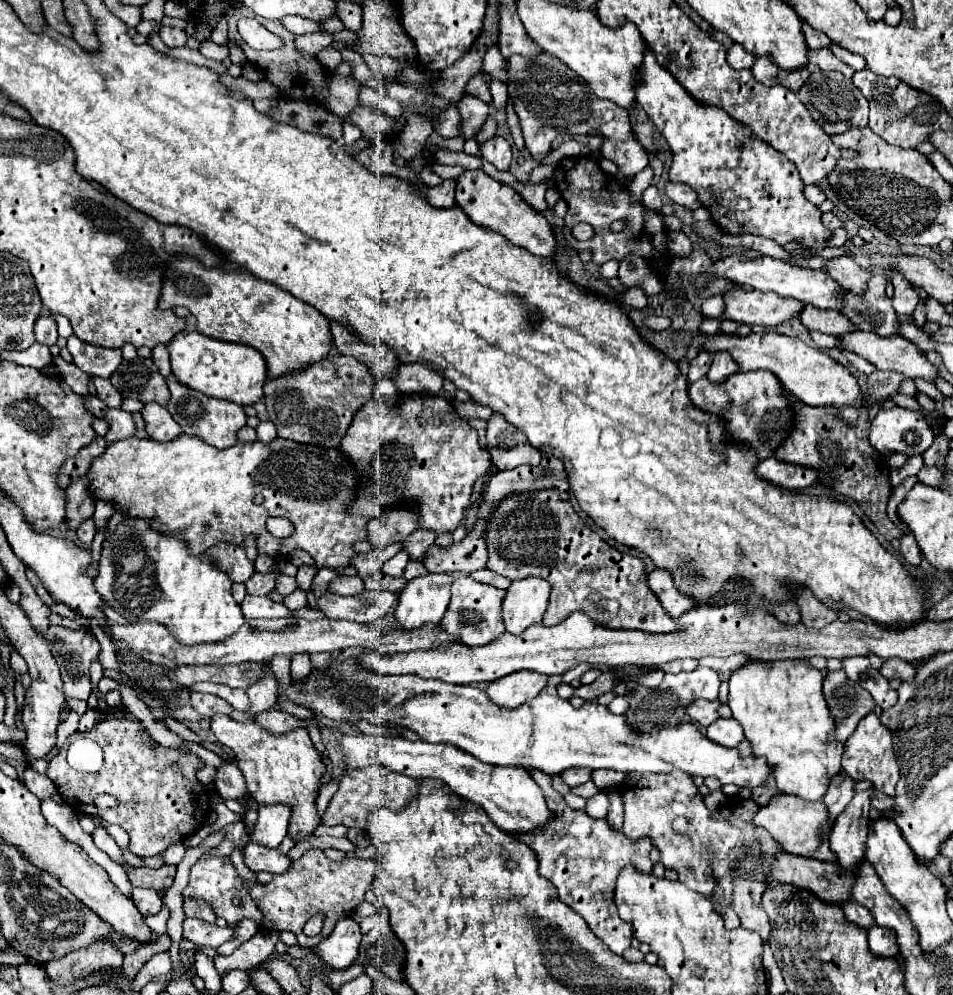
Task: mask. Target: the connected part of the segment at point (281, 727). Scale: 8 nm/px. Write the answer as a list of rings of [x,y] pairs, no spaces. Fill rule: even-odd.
[[[278,710],[258,714],[256,722],[260,722],[262,726],[268,726],[268,730],[272,730],[274,734],[278,734],[278,732],[282,734],[284,730],[294,730],[296,726],[304,726],[302,720],[298,720],[286,712],[278,712]]]

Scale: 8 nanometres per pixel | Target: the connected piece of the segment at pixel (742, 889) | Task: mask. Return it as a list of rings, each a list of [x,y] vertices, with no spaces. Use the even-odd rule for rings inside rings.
[[[738,878],[734,884],[734,912],[742,920],[742,928],[758,932],[760,936],[768,936],[770,924],[768,916],[762,908],[762,894],[766,886],[764,882],[750,882],[744,878]]]

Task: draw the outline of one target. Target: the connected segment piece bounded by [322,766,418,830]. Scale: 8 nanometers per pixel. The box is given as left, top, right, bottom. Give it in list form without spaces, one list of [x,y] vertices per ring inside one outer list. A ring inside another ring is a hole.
[[[368,766],[364,770],[348,770],[348,774],[344,774],[344,778],[340,780],[338,792],[330,800],[322,822],[328,826],[336,826],[336,824],[344,824],[348,828],[366,828],[366,820],[368,820],[368,812],[372,808],[390,808],[390,810],[400,810],[404,808],[404,804],[416,796],[416,780],[404,774],[396,774],[396,772],[388,772],[384,770],[384,766]]]

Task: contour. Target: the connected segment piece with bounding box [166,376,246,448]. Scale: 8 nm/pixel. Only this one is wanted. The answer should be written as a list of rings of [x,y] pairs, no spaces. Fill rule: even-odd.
[[[168,376],[166,382],[172,392],[172,398],[166,408],[172,414],[172,418],[182,426],[184,434],[198,436],[216,448],[228,448],[228,446],[236,444],[236,440],[238,440],[236,432],[246,424],[246,414],[244,414],[242,406],[232,404],[228,400],[216,400],[216,398],[204,396],[202,392],[180,384],[174,376]]]

